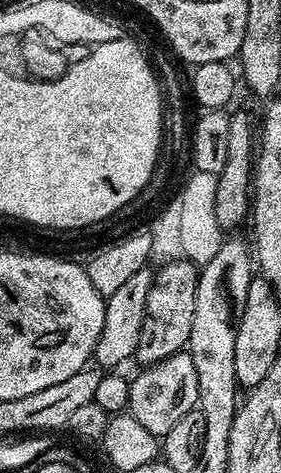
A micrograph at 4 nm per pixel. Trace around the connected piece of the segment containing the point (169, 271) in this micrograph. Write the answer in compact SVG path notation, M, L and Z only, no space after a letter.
M175 257L175 262L162 266L153 275L146 301L146 315L140 332L134 358L139 367L145 368L187 349L192 332L192 316L196 308L196 288L199 267L185 258Z

